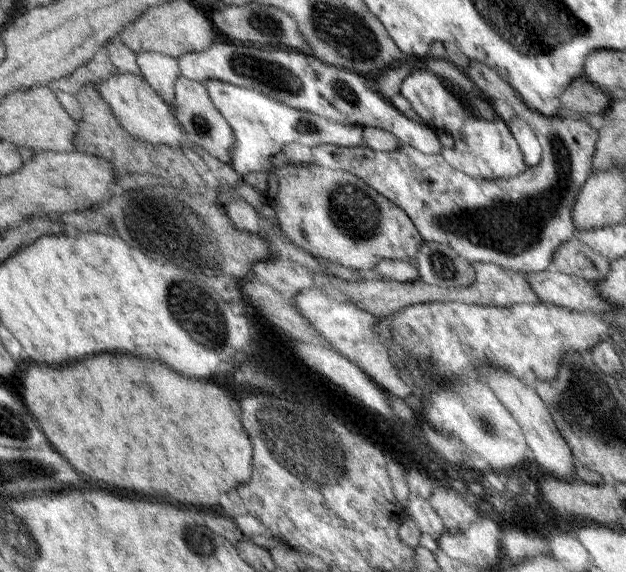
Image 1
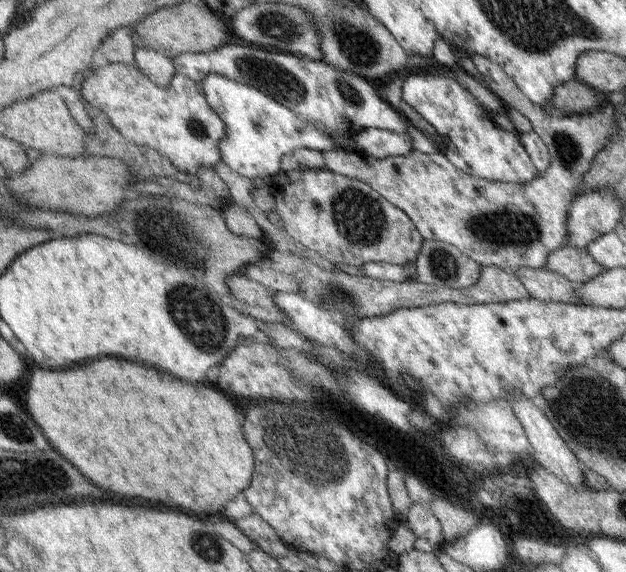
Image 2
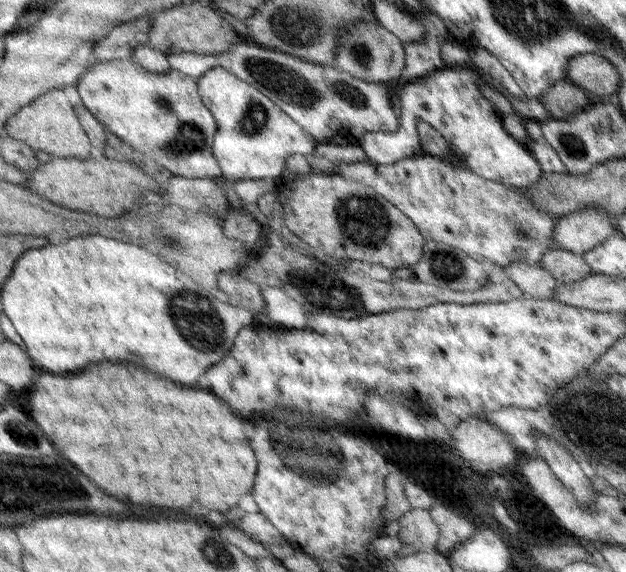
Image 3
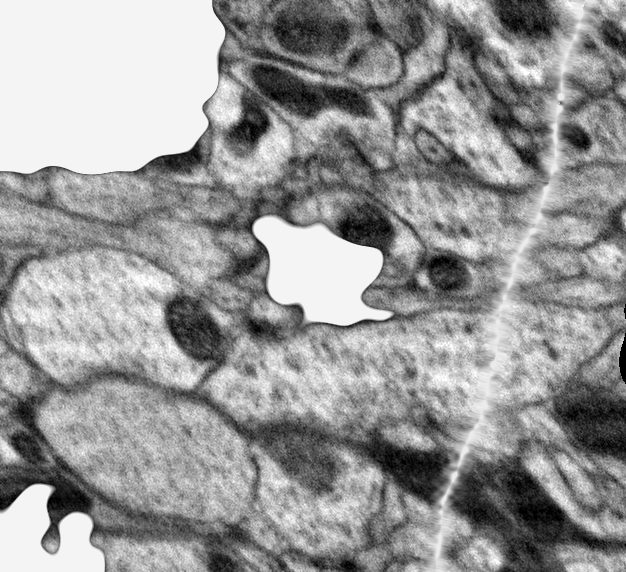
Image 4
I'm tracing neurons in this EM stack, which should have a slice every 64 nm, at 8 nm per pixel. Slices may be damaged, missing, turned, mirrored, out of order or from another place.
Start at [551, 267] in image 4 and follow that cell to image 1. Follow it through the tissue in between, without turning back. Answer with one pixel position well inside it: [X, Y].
[575, 259]

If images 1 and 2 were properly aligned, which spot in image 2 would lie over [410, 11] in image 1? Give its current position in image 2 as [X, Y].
[410, 11]

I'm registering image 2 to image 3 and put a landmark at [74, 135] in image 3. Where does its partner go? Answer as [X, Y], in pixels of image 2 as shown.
[74, 135]

